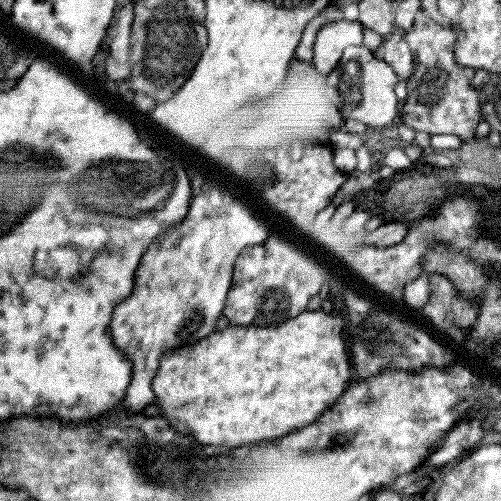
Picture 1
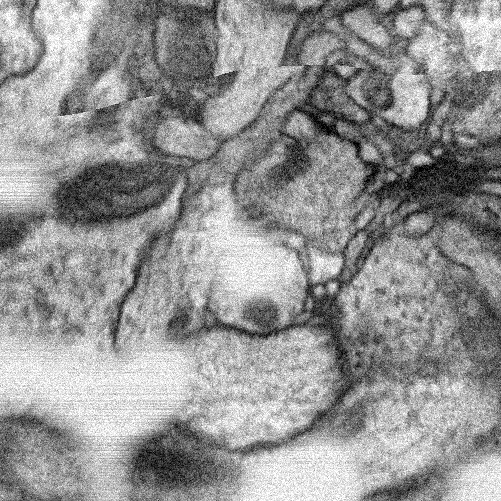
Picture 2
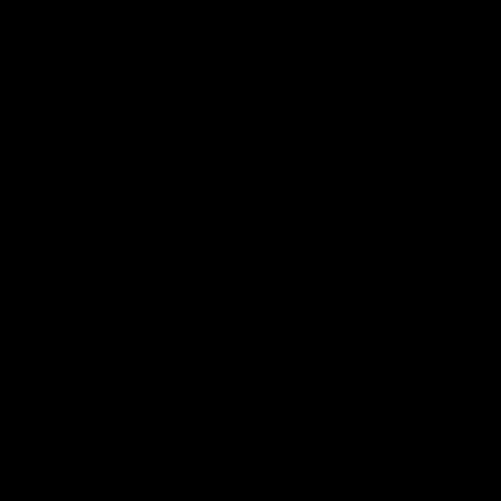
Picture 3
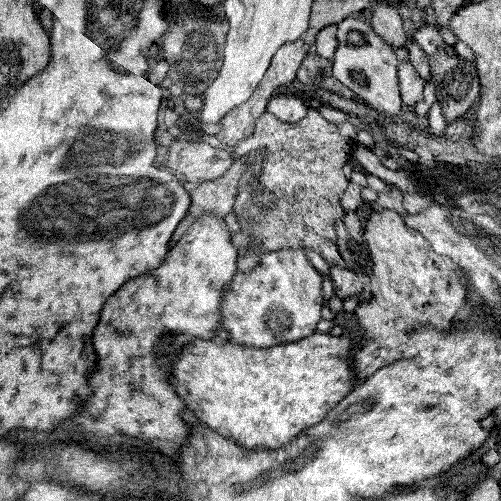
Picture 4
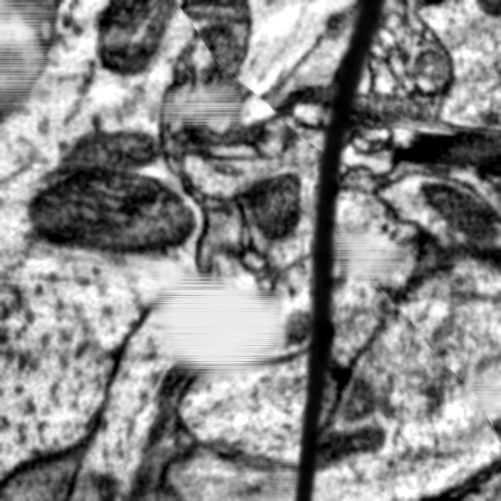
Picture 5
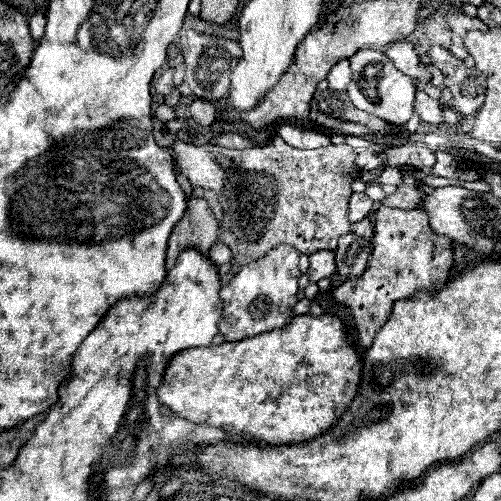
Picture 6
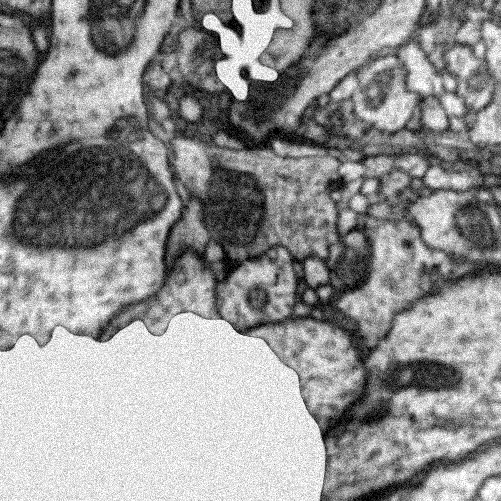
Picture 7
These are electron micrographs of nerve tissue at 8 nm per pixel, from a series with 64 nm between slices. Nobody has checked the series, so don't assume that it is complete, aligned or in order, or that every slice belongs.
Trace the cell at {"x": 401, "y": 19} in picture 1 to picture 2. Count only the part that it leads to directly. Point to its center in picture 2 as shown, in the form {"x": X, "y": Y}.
{"x": 410, "y": 19}

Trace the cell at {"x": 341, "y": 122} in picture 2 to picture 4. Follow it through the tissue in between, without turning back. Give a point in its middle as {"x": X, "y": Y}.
{"x": 336, "y": 116}

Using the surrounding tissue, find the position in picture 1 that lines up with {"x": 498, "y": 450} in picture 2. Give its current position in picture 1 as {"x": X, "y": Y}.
{"x": 500, "y": 441}

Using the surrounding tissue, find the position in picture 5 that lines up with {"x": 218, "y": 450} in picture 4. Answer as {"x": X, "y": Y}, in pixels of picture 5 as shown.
{"x": 193, "y": 458}

